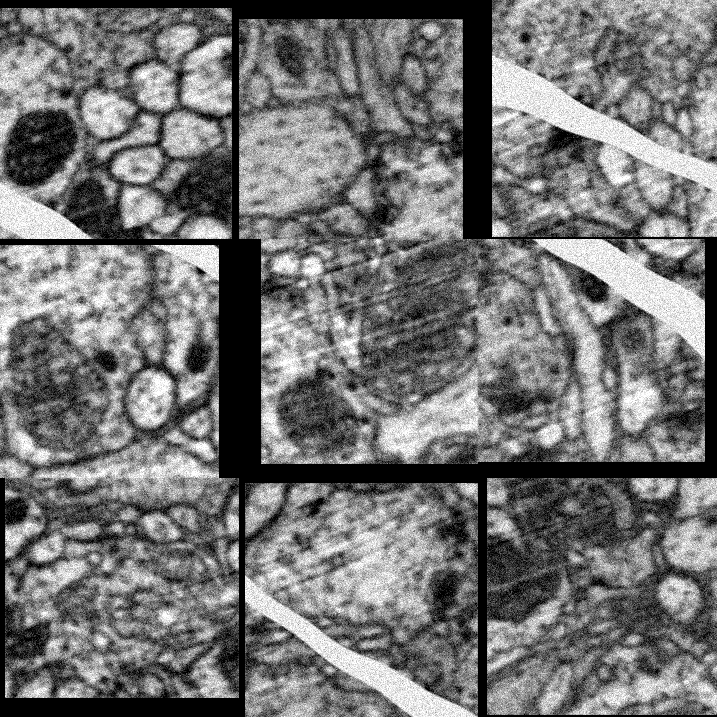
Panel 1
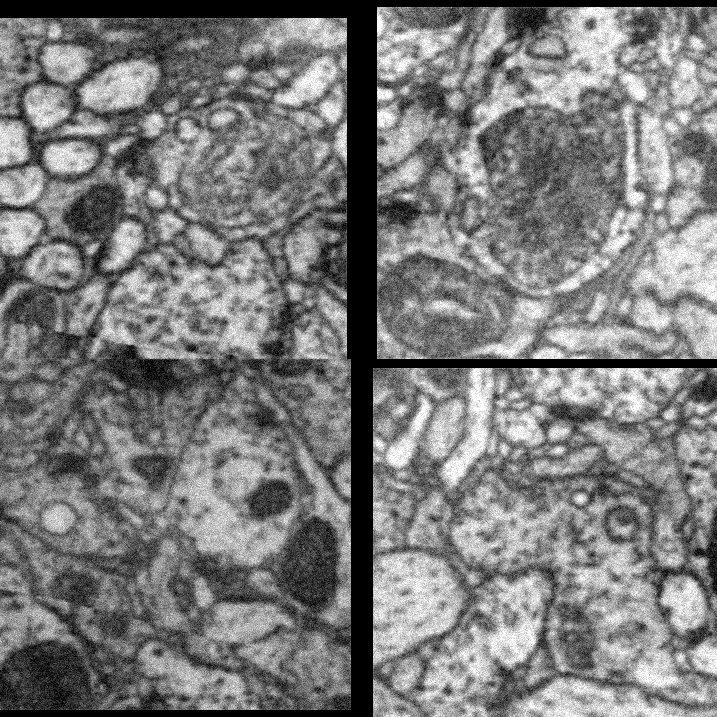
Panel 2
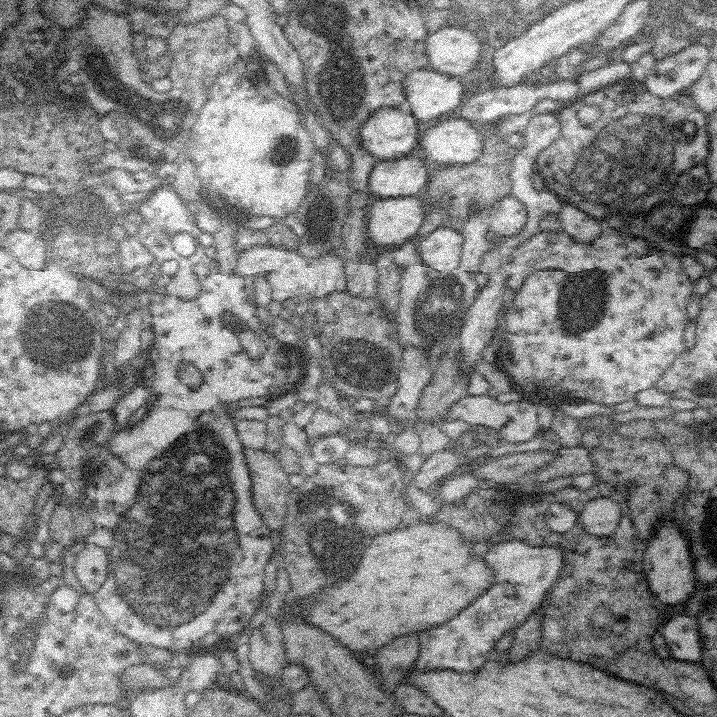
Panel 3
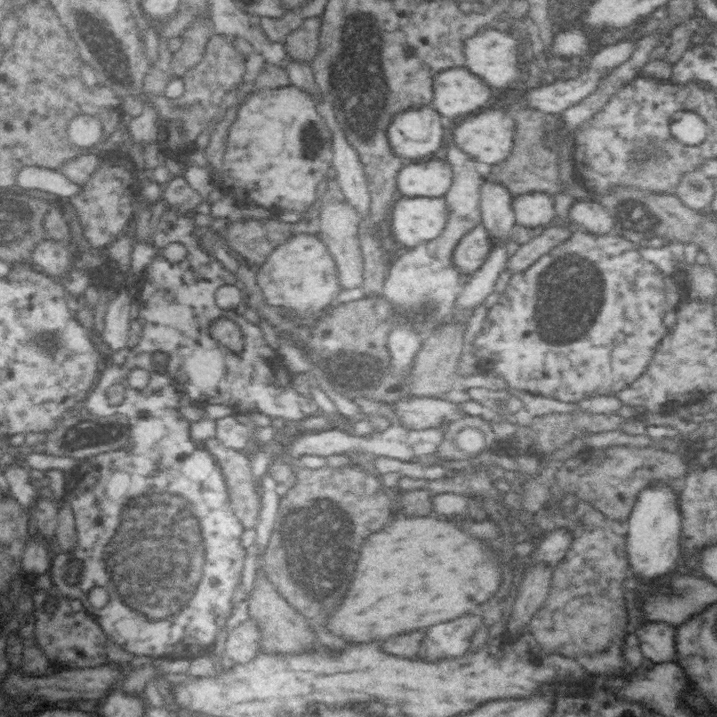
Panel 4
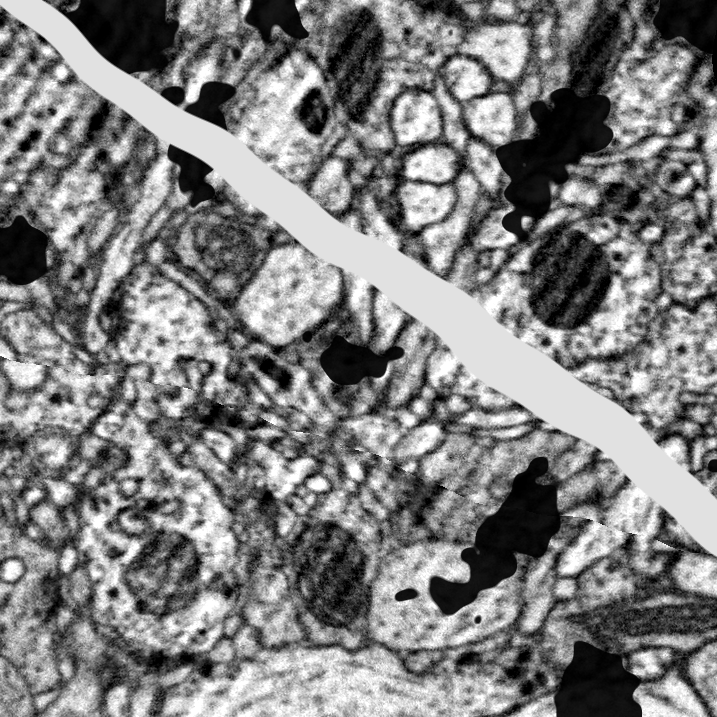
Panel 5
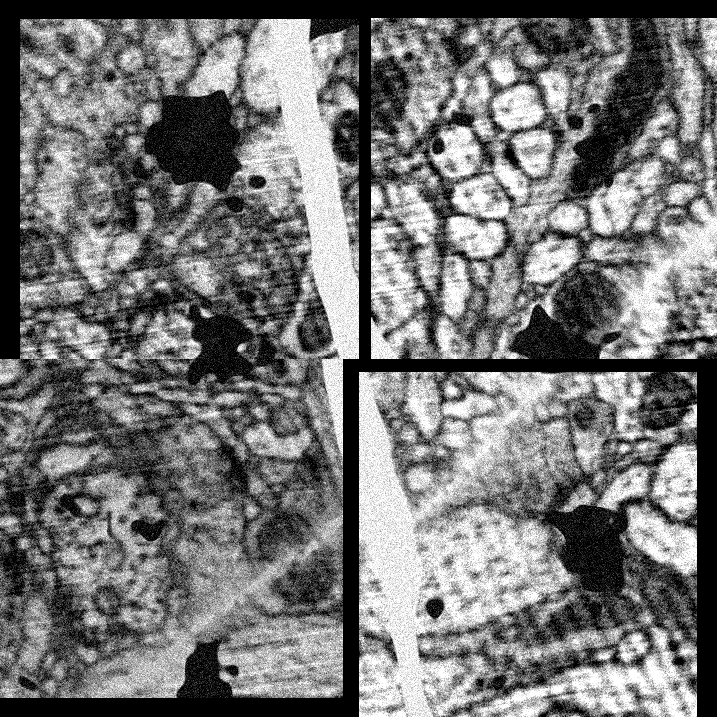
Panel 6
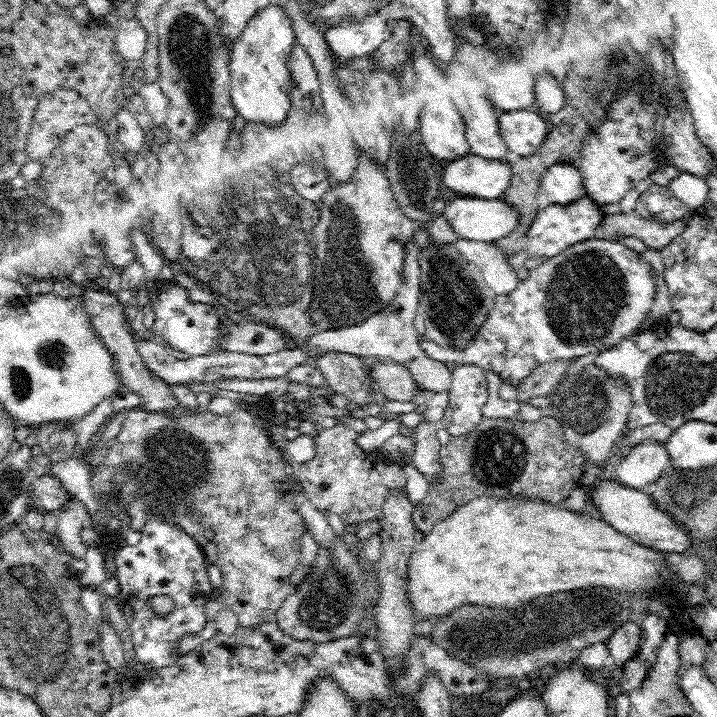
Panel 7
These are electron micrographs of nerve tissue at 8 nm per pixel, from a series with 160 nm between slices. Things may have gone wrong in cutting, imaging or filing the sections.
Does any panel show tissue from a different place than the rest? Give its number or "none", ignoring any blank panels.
none

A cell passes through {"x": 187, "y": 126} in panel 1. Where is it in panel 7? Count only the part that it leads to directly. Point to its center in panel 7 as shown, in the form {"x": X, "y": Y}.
{"x": 523, "y": 131}

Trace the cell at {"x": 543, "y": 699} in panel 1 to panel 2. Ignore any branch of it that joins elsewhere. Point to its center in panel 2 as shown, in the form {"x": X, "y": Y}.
{"x": 494, "y": 35}

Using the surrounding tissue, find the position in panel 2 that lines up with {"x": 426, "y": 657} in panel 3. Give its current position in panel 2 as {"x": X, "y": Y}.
{"x": 442, "y": 671}

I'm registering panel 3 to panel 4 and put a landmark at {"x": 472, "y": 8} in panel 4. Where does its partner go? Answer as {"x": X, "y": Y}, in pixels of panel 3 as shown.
{"x": 455, "y": 9}

